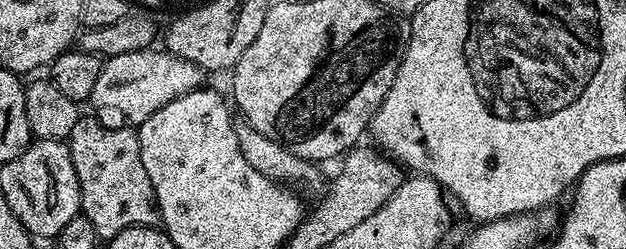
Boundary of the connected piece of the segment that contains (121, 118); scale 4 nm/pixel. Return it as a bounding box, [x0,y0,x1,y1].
[90,47,205,129]

